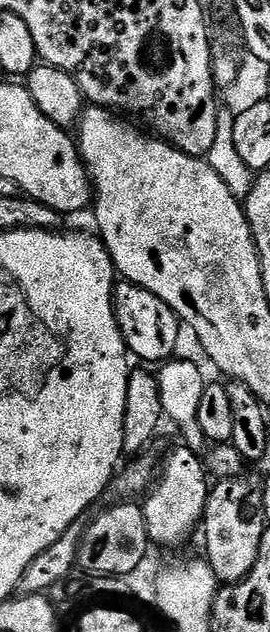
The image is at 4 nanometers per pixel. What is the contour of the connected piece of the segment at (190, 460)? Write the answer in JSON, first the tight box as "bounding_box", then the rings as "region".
{"bounding_box":[142,447,212,549],"region":[[[179,447],[170,453],[166,466],[161,466],[160,480],[149,490],[148,496],[142,505],[144,523],[148,527],[148,535],[155,546],[163,545],[170,549],[181,541],[186,541],[194,532],[199,532],[206,515],[206,504],[212,485],[208,480],[204,461],[192,450]]]}

